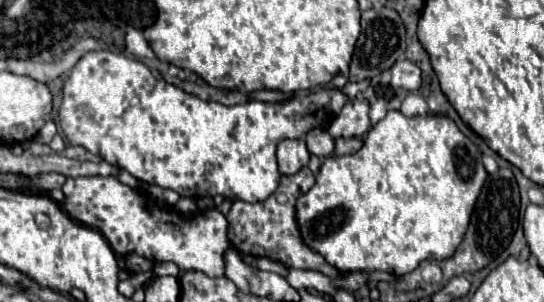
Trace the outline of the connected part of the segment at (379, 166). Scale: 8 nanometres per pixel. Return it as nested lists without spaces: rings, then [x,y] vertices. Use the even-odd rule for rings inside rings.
[[[388,112],[384,120],[380,120],[364,138],[364,146],[354,152],[354,154],[348,154],[348,156],[328,156],[322,166],[320,166],[320,172],[316,174],[316,182],[314,186],[302,194],[296,202],[296,222],[298,222],[298,230],[300,230],[300,236],[302,236],[302,242],[312,250],[312,252],[318,252],[330,266],[338,268],[340,272],[364,272],[364,270],[384,270],[384,272],[390,272],[390,274],[396,274],[396,276],[404,276],[412,270],[418,268],[418,264],[422,260],[446,260],[450,258],[458,244],[462,242],[462,236],[468,228],[468,222],[470,222],[470,214],[474,210],[474,204],[476,204],[476,198],[482,190],[482,184],[486,180],[486,170],[482,166],[482,156],[476,148],[476,144],[466,138],[458,128],[456,124],[446,118],[446,116],[436,116],[436,114],[428,114],[428,116],[414,116],[414,118],[406,118],[402,112]]]

